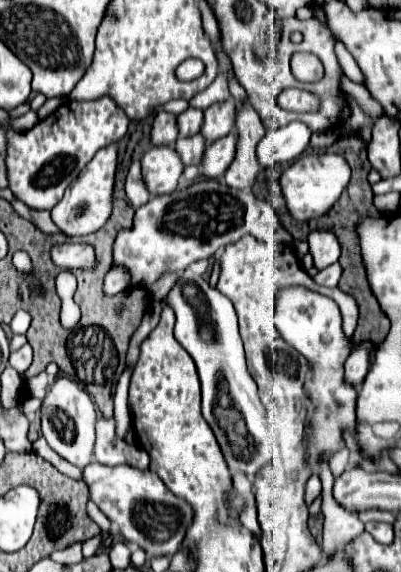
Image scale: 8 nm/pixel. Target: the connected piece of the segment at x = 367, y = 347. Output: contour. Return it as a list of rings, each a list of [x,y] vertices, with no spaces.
[[[360,341],[350,357],[346,359],[346,379],[354,385],[360,385],[366,377],[368,365],[370,365],[370,355],[374,351],[374,343],[370,341]]]

